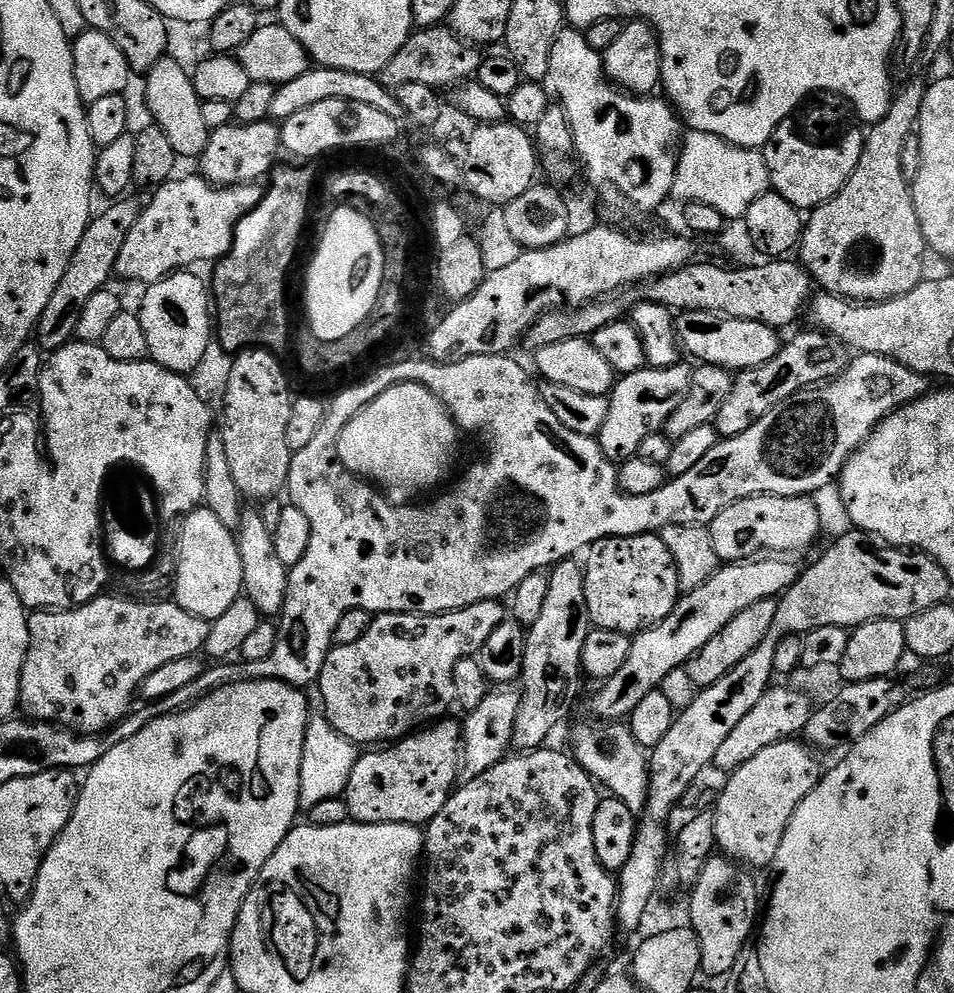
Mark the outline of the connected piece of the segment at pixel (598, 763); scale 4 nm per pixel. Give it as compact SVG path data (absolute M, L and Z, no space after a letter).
M595 722L584 724L576 732L576 749L574 755L577 762L591 774L597 785L609 788L611 795L617 800L626 802L634 813L643 813L644 804L648 801L648 765L649 753L634 738L631 727L624 722Z

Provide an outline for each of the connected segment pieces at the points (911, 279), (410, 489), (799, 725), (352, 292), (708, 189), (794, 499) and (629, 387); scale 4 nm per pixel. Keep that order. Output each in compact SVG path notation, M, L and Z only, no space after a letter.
M912 80L901 92L899 89L893 95L886 118L867 129L862 158L858 158L858 166L854 166L854 174L850 174L846 186L842 186L842 190L833 200L815 209L807 217L804 235L798 245L798 256L813 281L823 291L842 296L846 300L875 302L906 294L925 279L926 245L918 214L914 210L910 181L902 178L902 146L906 146L906 138L910 138L917 131L926 92L925 81Z
M395 384L346 422L338 438L338 458L346 470L375 486L393 504L406 504L445 483L460 439L455 420L430 389L421 384Z
M791 686L776 687L769 687L758 706L754 706L754 710L750 710L750 714L746 714L746 718L734 726L734 731L726 737L726 742L722 742L716 755L715 767L721 768L724 774L738 770L738 766L750 762L750 758L754 758L754 754L759 754L761 750L766 750L766 746L799 737L810 722L814 711L812 696Z
M340 206L336 213L328 220L328 225L324 228L324 233L320 236L320 245L316 248L316 253L312 256L312 265L308 268L308 324L312 327L311 335L317 341L333 344L335 340L346 338L346 334L350 334L354 330L358 330L358 326L362 326L362 322L366 322L366 318L374 310L374 306L378 302L380 293L384 286L384 247L380 241L380 235L375 224L372 223L371 215L365 214L355 206Z
M689 131L683 137L678 151L680 161L678 162L678 170L674 174L672 190L675 199L680 199L680 202L705 204L714 207L725 218L731 218L731 216L743 218L750 210L750 206L754 206L754 202L758 202L758 198L762 198L772 188L770 170L766 166L763 151L754 148L739 148L714 134L693 131Z
M751 496L734 502L710 525L714 550L721 562L739 562L761 554L788 554L808 548L820 532L820 512L807 496Z
M681 362L669 368L643 368L629 376L620 376L608 396L608 413L600 435L600 449L613 462L640 455L642 442L661 431L674 414L678 402L687 394L693 369Z

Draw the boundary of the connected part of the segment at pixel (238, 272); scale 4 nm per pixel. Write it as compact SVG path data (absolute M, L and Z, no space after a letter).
M280 168L271 173L272 185L267 185L262 202L236 227L231 250L215 265L216 273L210 279L210 296L214 301L214 336L231 354L263 348L281 354L288 348L288 304L284 301L284 287L288 284L288 271L296 256L296 243L308 216L308 199L312 196L312 183L316 172L312 168Z

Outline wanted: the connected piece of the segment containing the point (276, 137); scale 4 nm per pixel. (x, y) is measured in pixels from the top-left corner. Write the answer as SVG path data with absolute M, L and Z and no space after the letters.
M271 119L253 124L224 124L209 135L206 150L198 157L199 171L204 179L221 188L235 184L255 184L263 181L273 171L277 163L276 155L281 155L281 125Z

